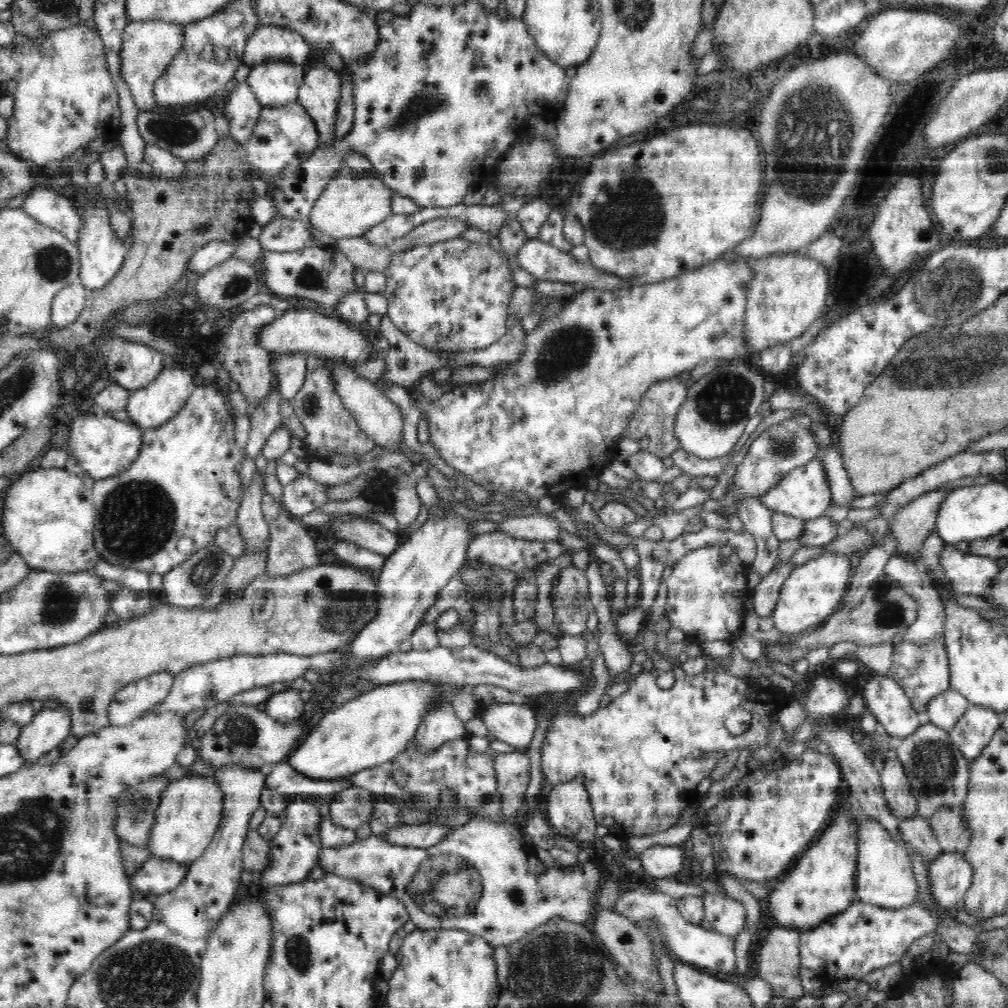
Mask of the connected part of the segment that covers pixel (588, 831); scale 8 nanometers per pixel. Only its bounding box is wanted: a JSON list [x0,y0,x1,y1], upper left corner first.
[546,780,597,843]

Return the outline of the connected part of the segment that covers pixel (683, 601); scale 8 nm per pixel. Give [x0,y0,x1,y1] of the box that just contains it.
[664,543,752,645]

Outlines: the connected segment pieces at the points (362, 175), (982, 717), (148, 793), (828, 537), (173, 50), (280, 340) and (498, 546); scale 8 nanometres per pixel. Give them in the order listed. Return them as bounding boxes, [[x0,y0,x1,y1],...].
[[309,166,393,240],[949,705,1002,762],[114,774,168,846],[799,514,850,547],[120,19,184,111],[258,307,375,365],[466,531,566,572]]

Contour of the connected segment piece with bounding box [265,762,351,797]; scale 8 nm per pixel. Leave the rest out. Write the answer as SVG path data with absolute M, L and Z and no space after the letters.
M288 762L276 763L272 772L266 776L265 786L276 790L282 796L330 796L334 792L351 788L351 776L348 778L308 778L303 776Z

